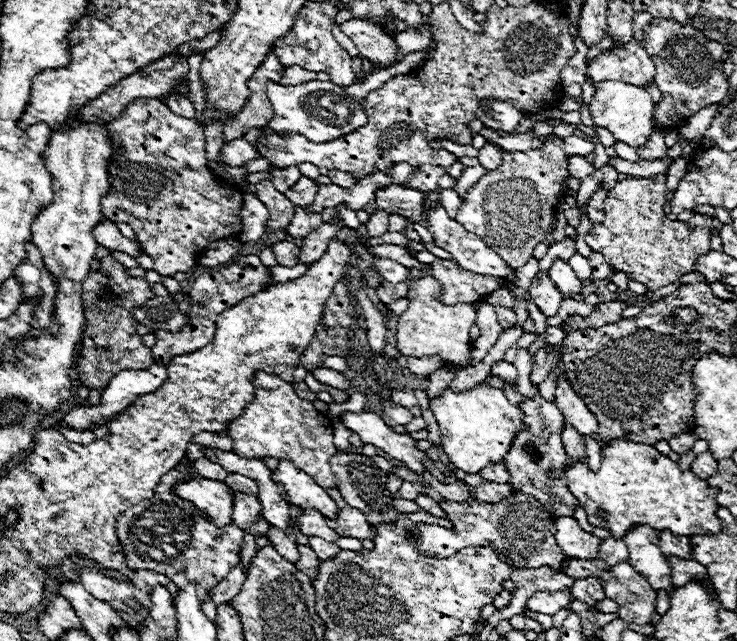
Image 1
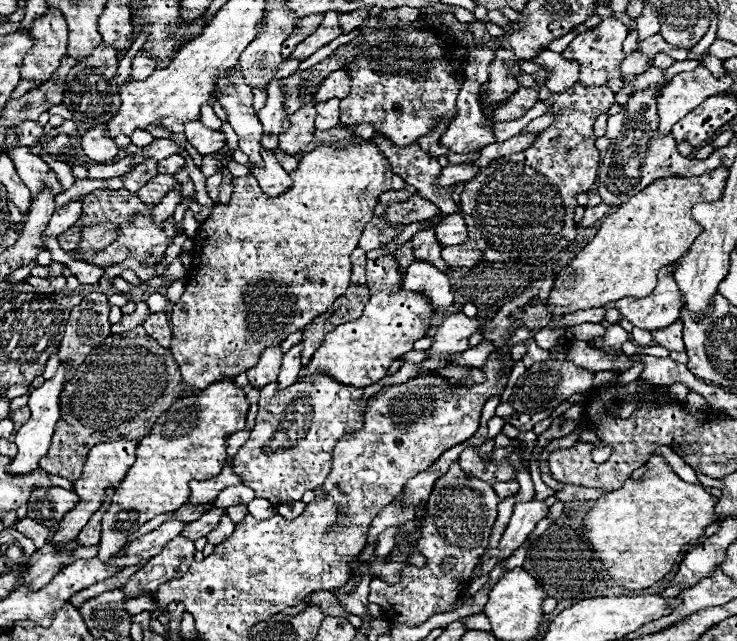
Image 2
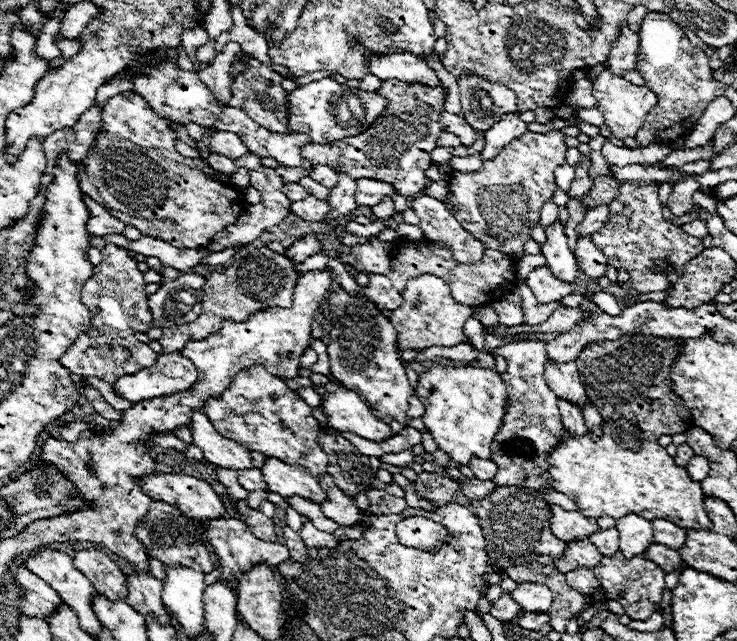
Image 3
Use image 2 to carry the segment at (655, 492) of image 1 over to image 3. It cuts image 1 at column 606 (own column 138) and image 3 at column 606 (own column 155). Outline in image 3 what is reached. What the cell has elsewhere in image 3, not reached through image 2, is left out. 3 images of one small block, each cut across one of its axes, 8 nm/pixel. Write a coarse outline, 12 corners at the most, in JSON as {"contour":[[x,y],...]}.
{"contour":[[628,420],[562,438],[552,488],[586,518],[712,530],[706,494]]}

